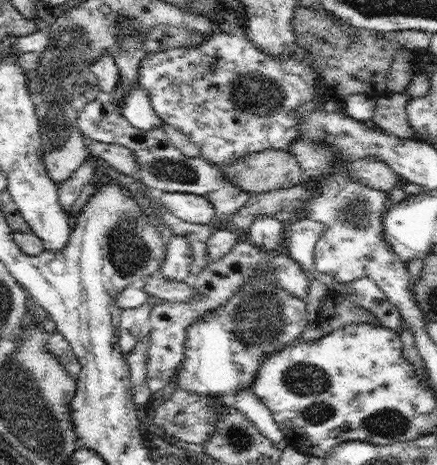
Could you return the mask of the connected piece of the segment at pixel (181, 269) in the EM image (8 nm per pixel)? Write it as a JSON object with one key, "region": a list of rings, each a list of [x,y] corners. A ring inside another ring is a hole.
{"region":[[[174,236],[168,241],[167,251],[163,259],[161,272],[168,282],[183,282],[190,280],[190,265],[192,265],[192,246],[188,238]]]}

